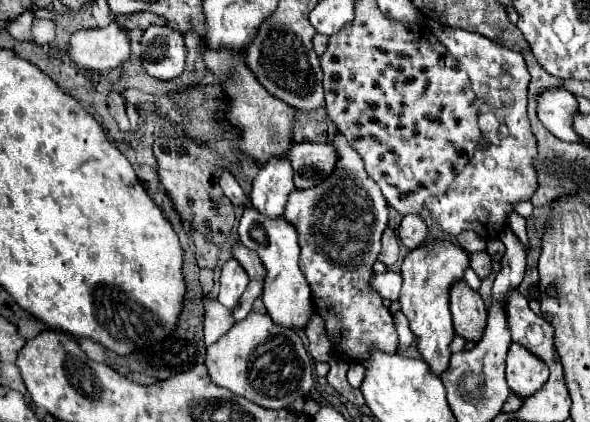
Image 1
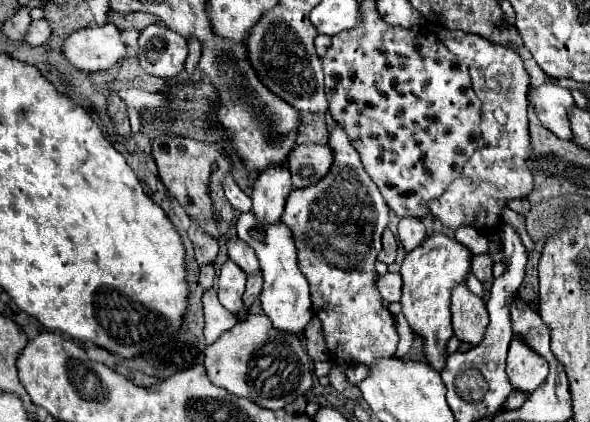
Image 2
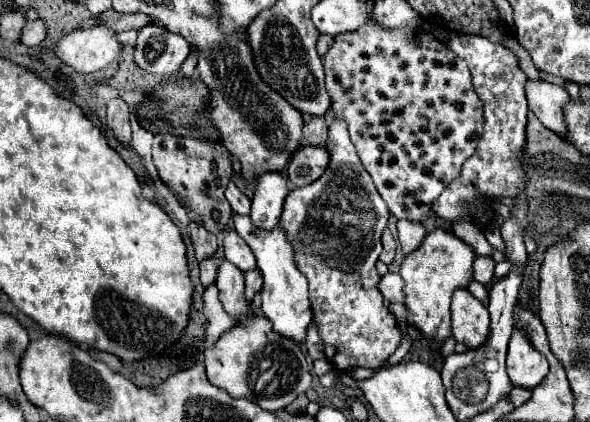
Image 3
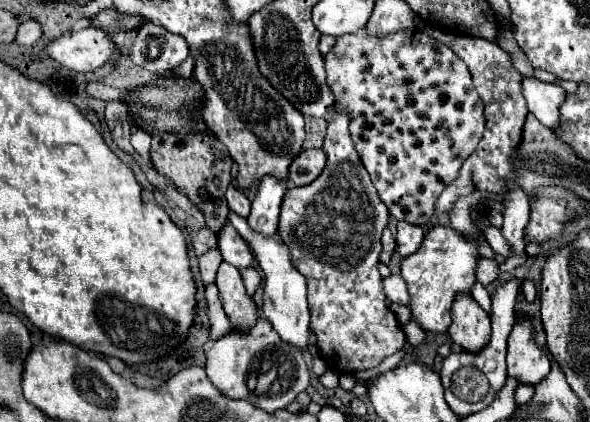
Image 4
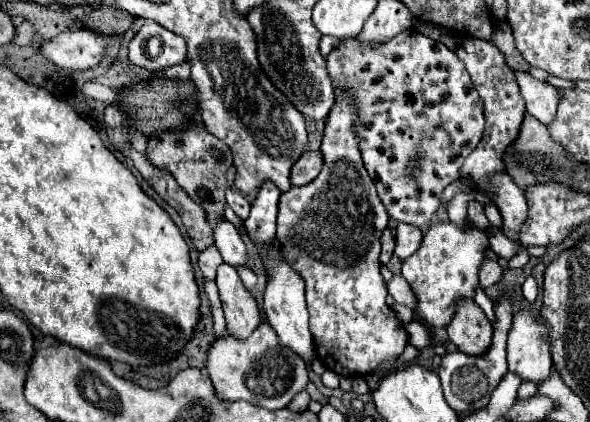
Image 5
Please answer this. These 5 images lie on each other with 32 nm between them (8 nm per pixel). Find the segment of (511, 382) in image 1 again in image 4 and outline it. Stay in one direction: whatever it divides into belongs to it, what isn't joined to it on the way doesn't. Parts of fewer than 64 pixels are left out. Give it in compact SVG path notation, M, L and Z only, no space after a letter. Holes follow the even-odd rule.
M518 318L508 338L508 376L518 384L538 384L550 372L546 352L534 342L534 328L528 318Z

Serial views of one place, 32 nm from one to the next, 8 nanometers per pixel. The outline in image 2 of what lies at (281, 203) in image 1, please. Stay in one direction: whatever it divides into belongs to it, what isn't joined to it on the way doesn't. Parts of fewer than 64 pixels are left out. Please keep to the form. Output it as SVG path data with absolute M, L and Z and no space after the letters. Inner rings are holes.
M288 162L270 164L262 170L254 182L252 190L252 212L258 220L276 222L284 212L284 200L292 192L292 176L288 172Z

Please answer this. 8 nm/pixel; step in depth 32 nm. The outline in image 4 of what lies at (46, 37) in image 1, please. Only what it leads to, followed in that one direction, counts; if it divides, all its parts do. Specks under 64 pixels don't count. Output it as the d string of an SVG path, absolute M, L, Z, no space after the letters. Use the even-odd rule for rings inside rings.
M28 20L22 22L22 26L18 28L16 42L22 46L34 46L40 38L42 38L42 26L36 20Z

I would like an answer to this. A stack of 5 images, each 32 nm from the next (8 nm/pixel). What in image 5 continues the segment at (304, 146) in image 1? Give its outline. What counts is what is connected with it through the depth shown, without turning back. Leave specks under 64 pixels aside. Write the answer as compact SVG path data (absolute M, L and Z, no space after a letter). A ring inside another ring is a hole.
M306 150L300 156L300 160L296 160L296 164L292 166L290 182L294 186L306 186L320 174L320 170L322 170L320 150Z

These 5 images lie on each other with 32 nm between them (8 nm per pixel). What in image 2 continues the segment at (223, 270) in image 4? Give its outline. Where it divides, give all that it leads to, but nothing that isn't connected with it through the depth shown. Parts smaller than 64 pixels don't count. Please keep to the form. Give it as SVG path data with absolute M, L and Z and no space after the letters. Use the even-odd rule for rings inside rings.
M232 260L224 262L220 270L220 278L218 278L218 300L232 314L236 314L242 308L242 294L244 294L246 278L248 278L246 272L238 268L238 264L234 264Z

